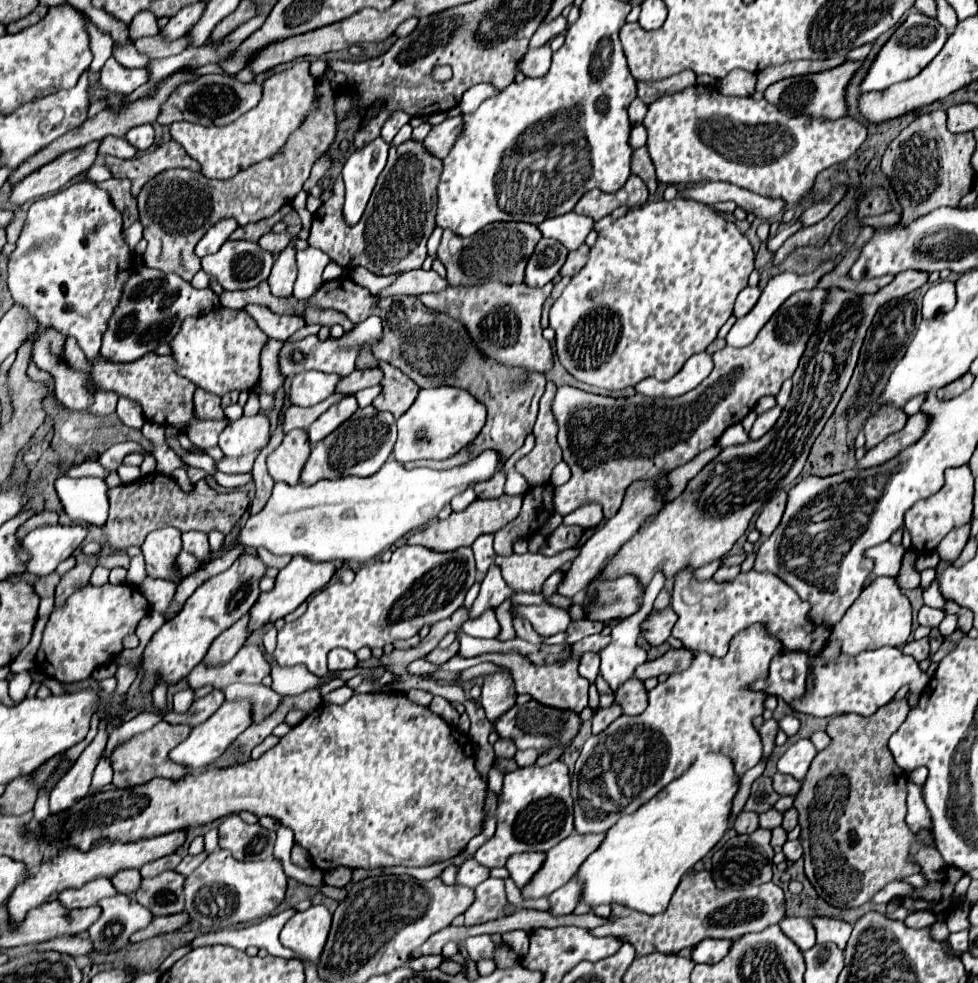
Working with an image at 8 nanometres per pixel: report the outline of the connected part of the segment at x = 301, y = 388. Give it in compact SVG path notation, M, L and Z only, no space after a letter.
M319 370L301 372L291 380L291 386L289 386L291 404L315 406L335 392L335 386L339 384L339 380L341 376L335 372L333 374L319 372Z

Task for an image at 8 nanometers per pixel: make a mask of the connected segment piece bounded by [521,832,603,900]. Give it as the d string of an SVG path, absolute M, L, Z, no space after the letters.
M573 832L567 840L563 840L563 844L551 848L551 852L545 854L547 858L543 866L521 888L521 896L525 900L543 898L567 884L575 876L579 864L583 864L583 860L601 844L601 840L603 834L579 836L577 832Z

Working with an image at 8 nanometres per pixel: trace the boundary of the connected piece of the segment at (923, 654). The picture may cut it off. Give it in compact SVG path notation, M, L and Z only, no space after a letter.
M925 636L925 638L921 638L921 640L907 642L907 644L903 646L903 654L915 656L915 660L923 662L923 660L929 656L929 636Z

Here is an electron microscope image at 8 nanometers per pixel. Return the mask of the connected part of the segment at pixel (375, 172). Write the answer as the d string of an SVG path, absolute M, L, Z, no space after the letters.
M383 138L373 140L363 150L355 150L341 170L345 182L345 206L343 220L347 226L355 226L363 216L365 204L373 192L375 180L387 162L389 144Z

